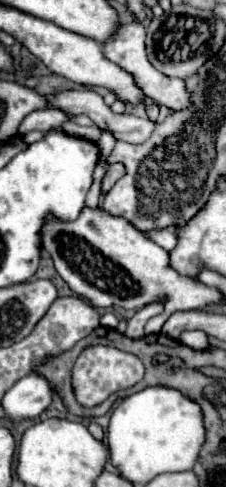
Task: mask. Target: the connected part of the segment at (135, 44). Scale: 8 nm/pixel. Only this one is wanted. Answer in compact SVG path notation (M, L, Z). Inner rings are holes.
M140 22L120 24L116 28L116 32L112 34L112 38L106 44L102 44L102 52L110 62L118 64L128 74L132 74L134 82L138 84L138 88L142 90L142 94L146 98L154 100L160 106L168 106L170 110L182 110L182 106L186 106L186 102L190 102L190 94L186 94L184 80L182 78L170 78L170 76L154 70L154 66L150 66L150 62L146 58L146 50L144 50L144 36L146 36L146 28Z

